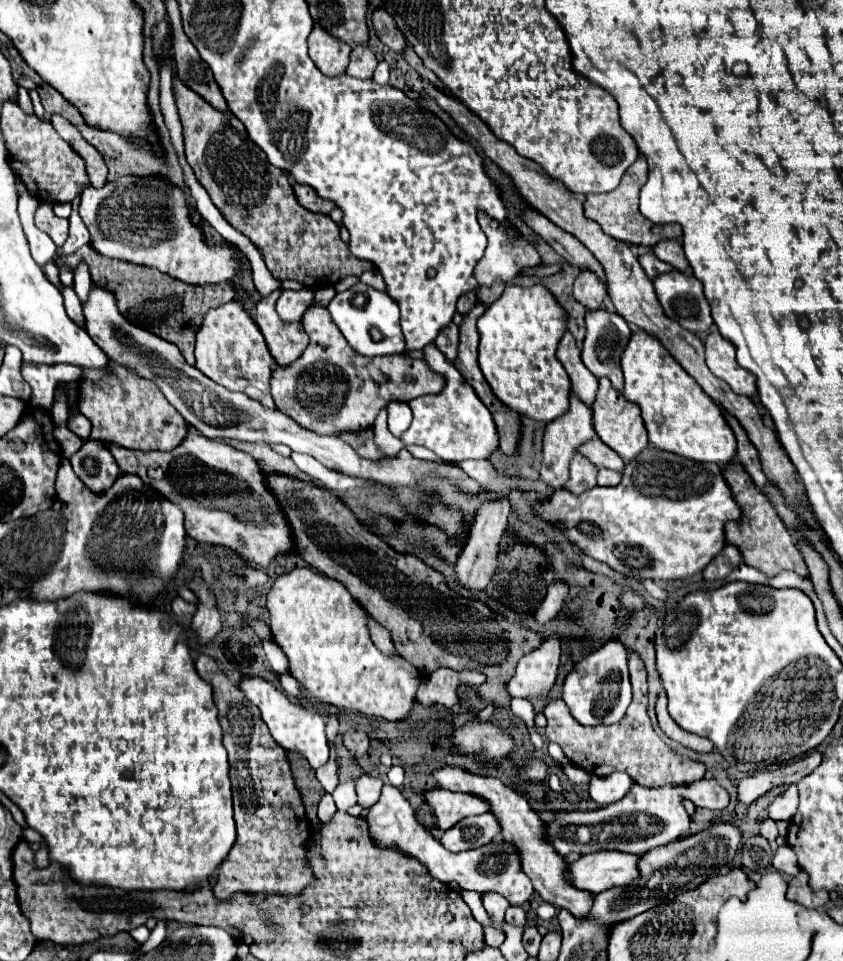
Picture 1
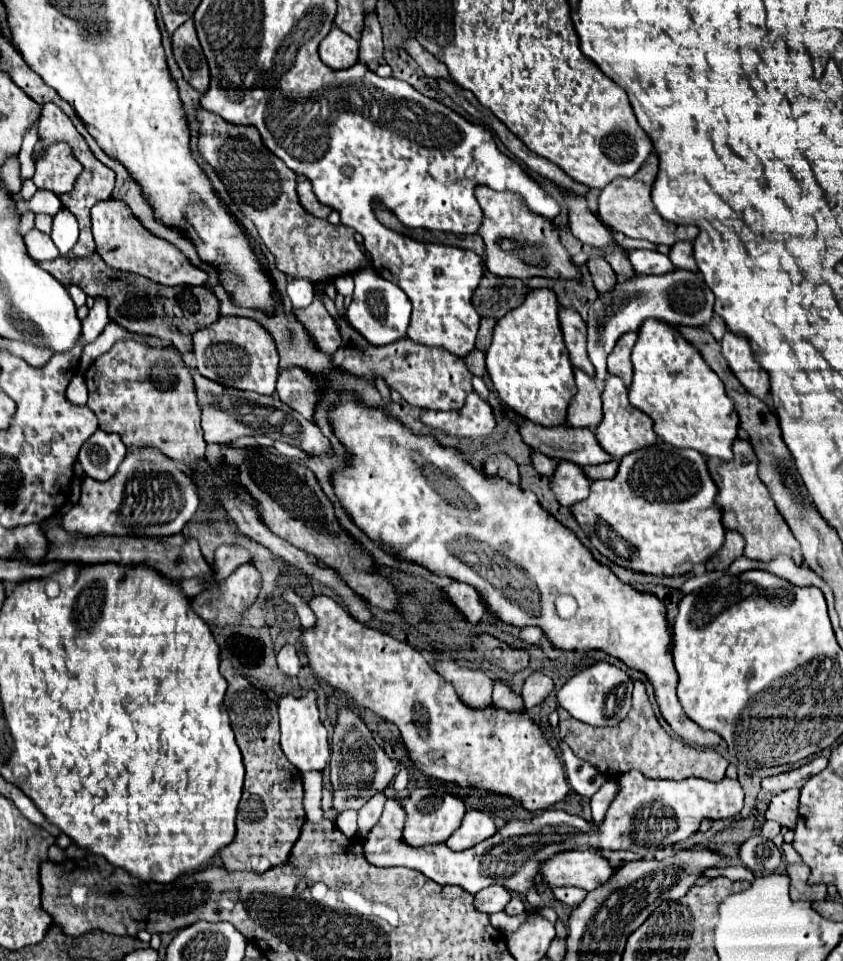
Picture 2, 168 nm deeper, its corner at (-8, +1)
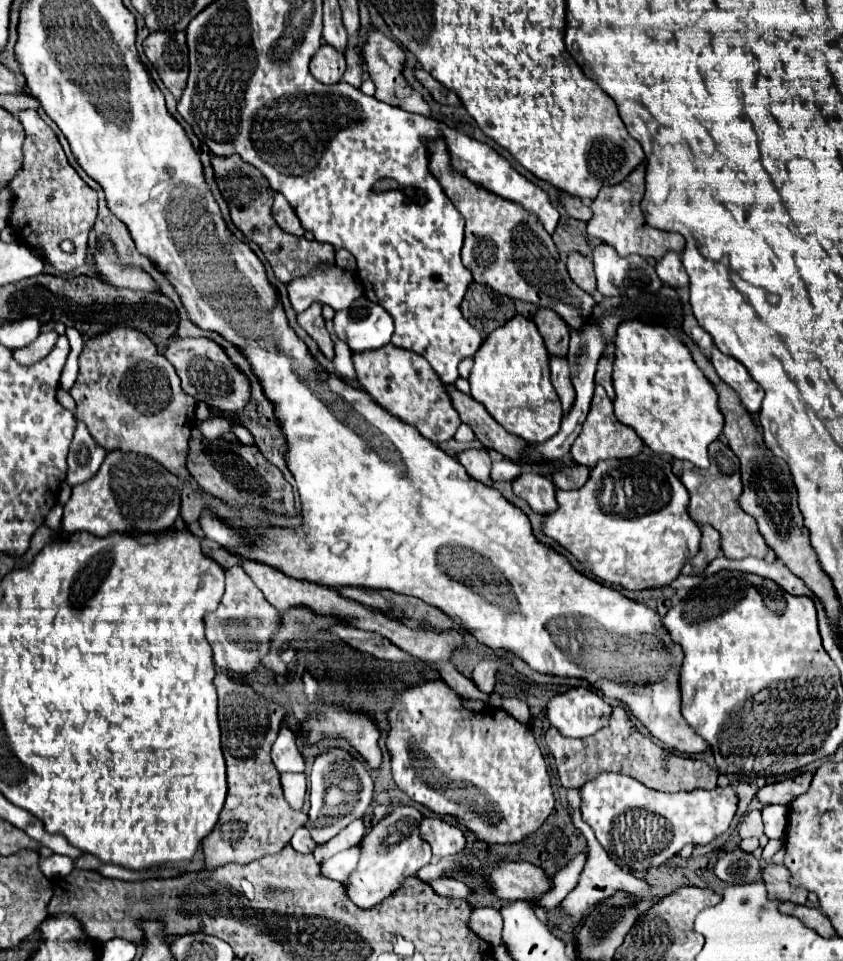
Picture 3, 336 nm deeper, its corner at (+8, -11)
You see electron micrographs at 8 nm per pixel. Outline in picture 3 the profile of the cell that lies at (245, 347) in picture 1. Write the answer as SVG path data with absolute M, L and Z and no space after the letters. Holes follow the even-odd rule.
M176 338L172 340L164 356L172 366L176 368L182 388L196 400L196 402L206 402L210 408L218 408L222 412L240 412L246 408L250 402L250 380L248 376L228 358L224 348L216 344L210 338ZM208 360L208 362L204 362Z

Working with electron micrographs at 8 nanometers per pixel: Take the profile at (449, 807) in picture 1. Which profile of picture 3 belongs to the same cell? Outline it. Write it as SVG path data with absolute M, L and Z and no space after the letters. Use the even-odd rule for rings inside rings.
M396 806L388 816L384 816L384 820L380 820L364 838L362 838L362 856L358 862L358 868L352 872L352 878L346 882L348 886L348 898L360 906L360 908L370 908L378 902L382 902L388 894L392 894L396 888L400 888L400 884L408 878L414 876L416 870L420 870L422 866L426 866L430 862L430 844L422 840L420 836L420 824L422 824L424 816L420 814L420 810L416 810L414 806Z

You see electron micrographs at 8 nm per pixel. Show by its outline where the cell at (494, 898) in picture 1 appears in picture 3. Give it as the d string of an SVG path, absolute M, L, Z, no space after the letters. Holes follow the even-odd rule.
M442 878L440 882L432 882L432 888L444 896L444 898L458 898L458 900L468 900L472 898L476 892L472 888L468 888L464 882L454 880L454 878Z

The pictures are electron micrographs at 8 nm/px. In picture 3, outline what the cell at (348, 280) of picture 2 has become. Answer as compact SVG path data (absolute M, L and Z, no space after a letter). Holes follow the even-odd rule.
M322 266L306 278L296 278L286 288L290 306L296 314L308 308L314 300L320 300L334 310L344 310L364 292L356 274L338 266Z

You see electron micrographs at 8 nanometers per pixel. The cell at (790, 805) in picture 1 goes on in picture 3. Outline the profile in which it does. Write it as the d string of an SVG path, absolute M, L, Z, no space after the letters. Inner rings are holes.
M750 810L744 818L744 822L740 824L740 836L748 838L748 836L756 836L760 838L764 834L764 824L762 824L762 814L760 810Z

